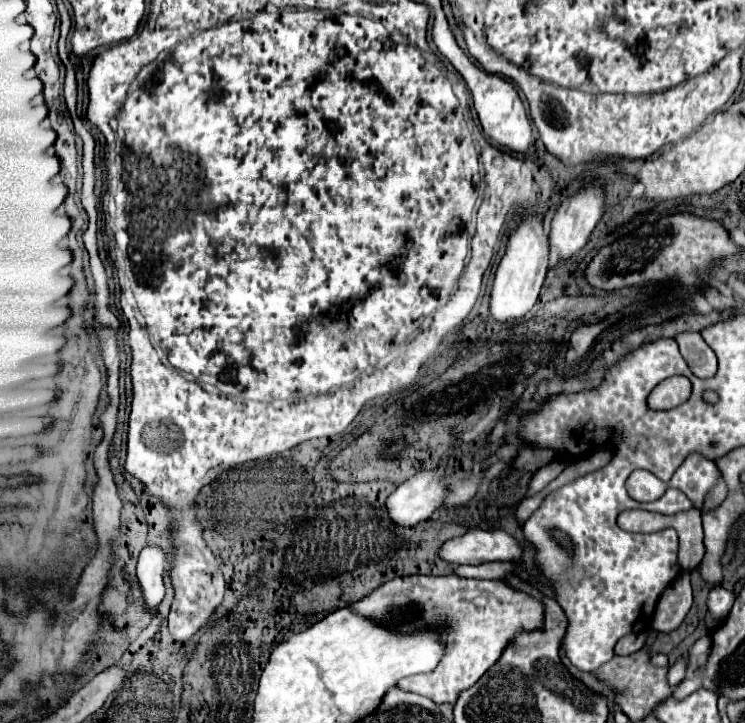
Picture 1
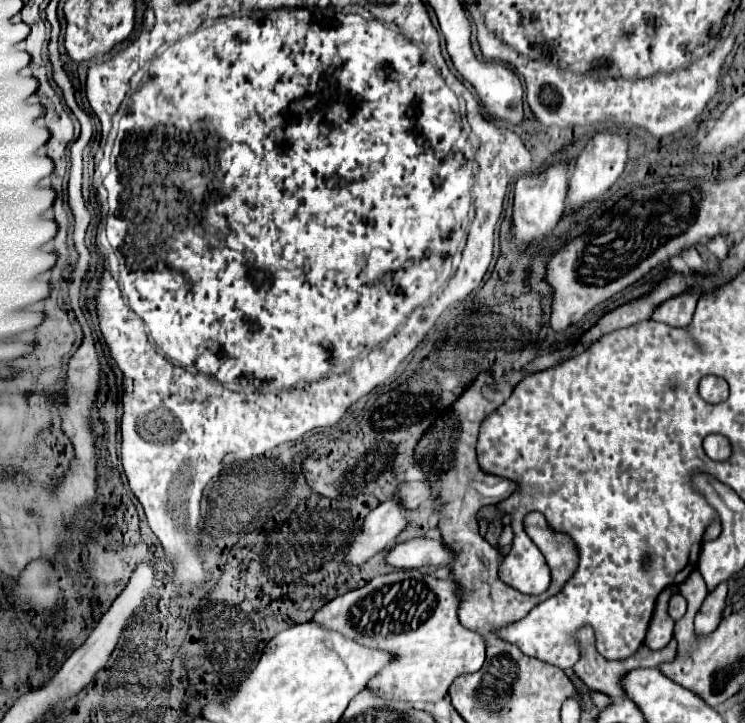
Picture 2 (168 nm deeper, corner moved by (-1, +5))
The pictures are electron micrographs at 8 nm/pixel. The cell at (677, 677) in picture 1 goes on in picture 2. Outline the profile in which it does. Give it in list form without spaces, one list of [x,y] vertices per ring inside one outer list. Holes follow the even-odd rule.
[[[721,583],[713,593],[707,595],[701,611],[695,617],[695,635],[709,635],[717,629],[723,613],[725,601],[725,583]]]

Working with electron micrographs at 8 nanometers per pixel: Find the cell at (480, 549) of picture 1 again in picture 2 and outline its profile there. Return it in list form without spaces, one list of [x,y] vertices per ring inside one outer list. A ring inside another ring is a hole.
[[[409,539],[397,543],[387,553],[387,563],[397,569],[419,569],[425,565],[449,565],[455,553],[443,543],[443,539]]]

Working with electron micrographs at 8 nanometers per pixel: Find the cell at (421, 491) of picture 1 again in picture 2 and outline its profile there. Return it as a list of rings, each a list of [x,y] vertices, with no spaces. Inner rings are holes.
[[[397,497],[379,503],[367,517],[363,531],[351,543],[347,561],[361,565],[371,559],[381,549],[387,549],[395,543],[395,537],[409,525],[409,509],[401,505]]]

